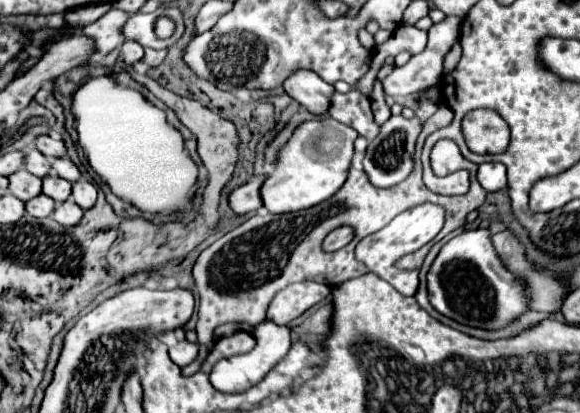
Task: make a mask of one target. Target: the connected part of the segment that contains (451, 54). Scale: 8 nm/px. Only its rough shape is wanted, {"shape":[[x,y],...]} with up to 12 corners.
{"shape":[[458,43],[446,53],[444,73],[454,71],[458,59],[462,55],[462,49]]}

